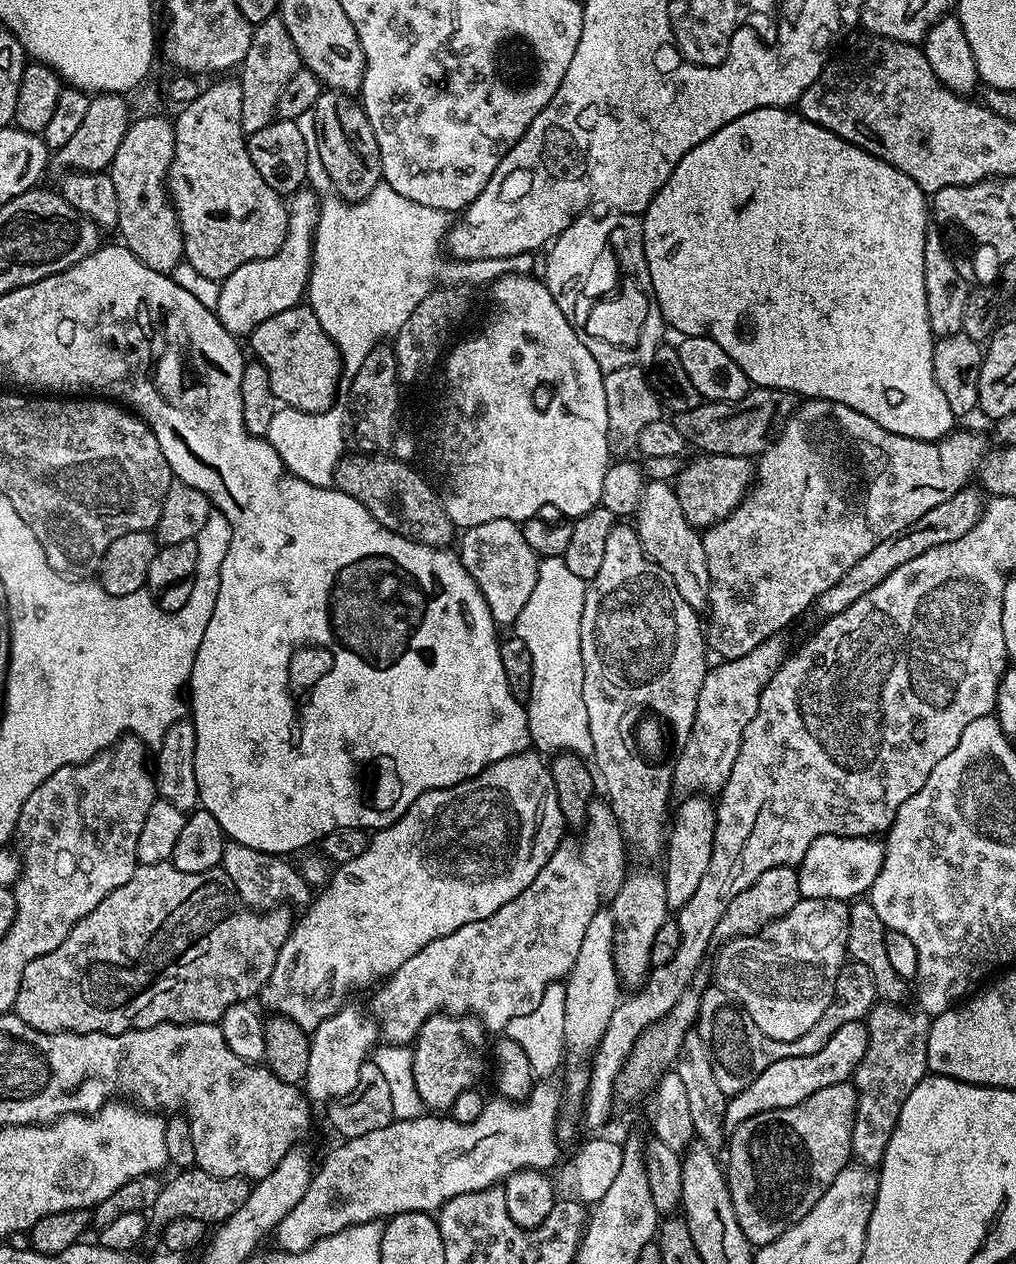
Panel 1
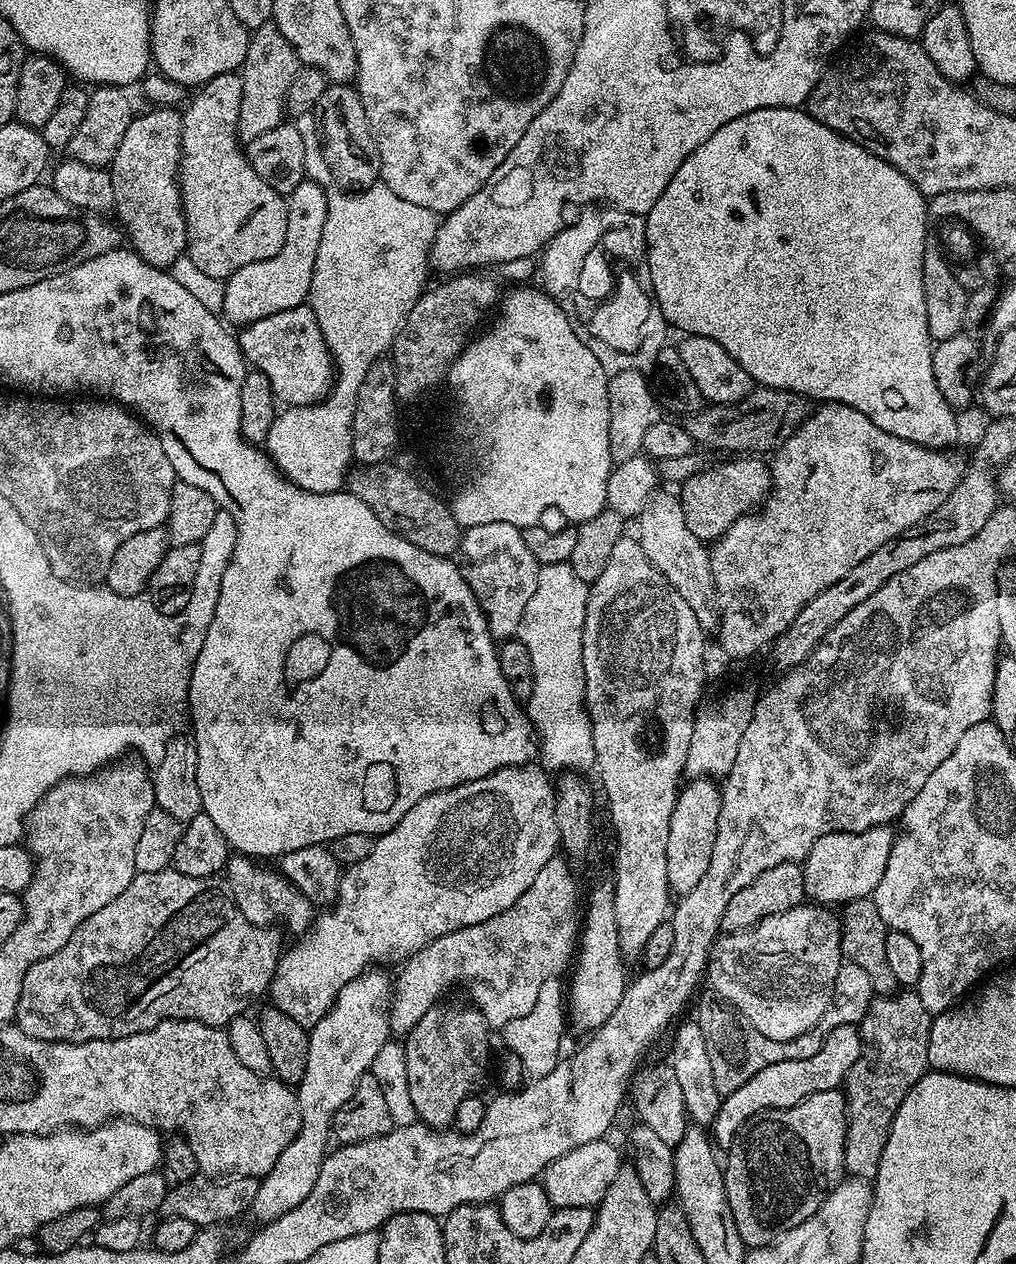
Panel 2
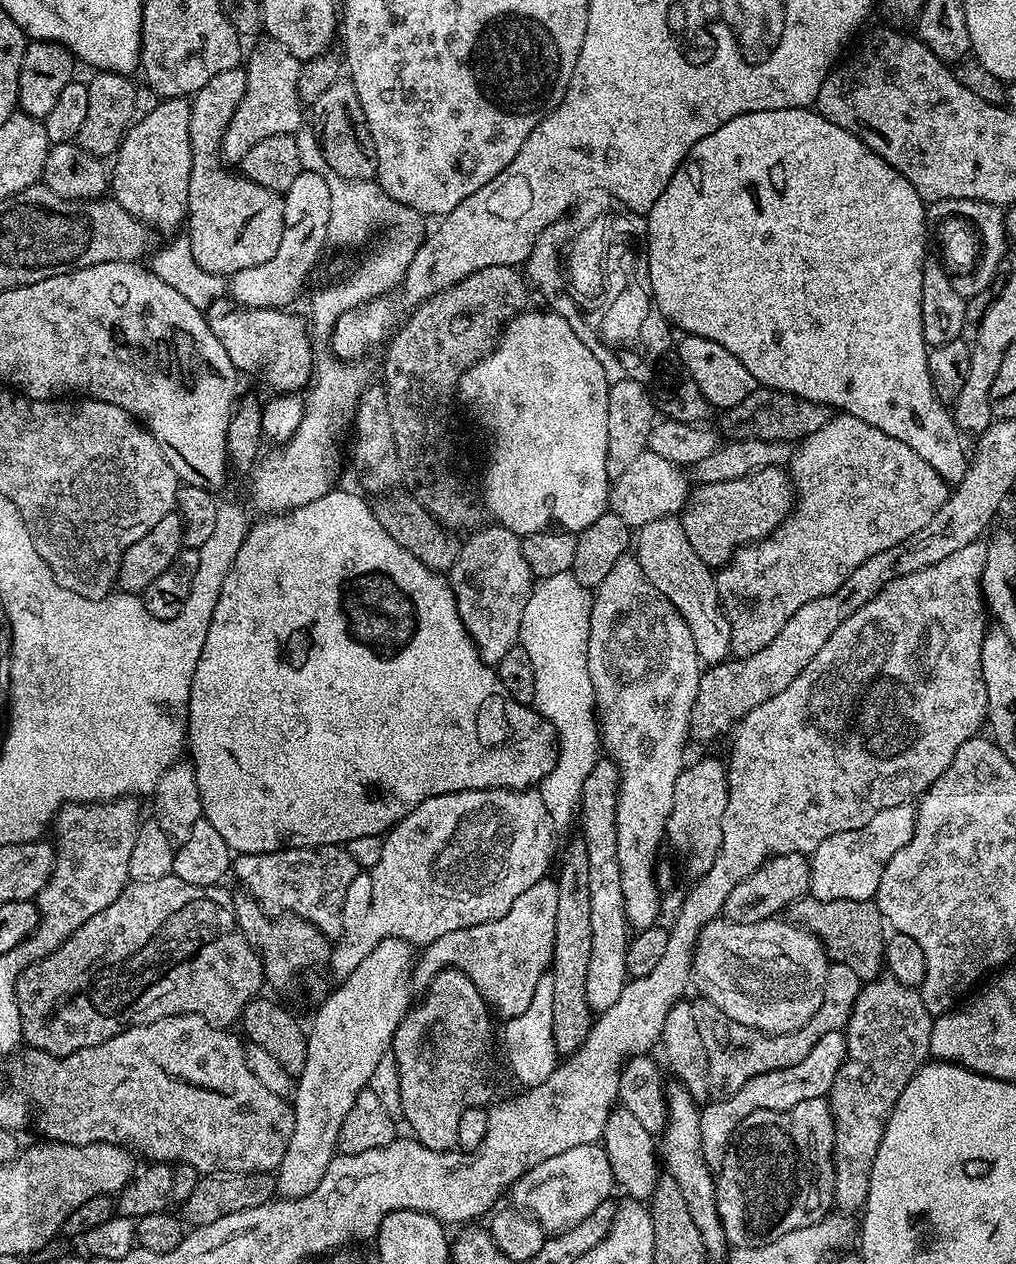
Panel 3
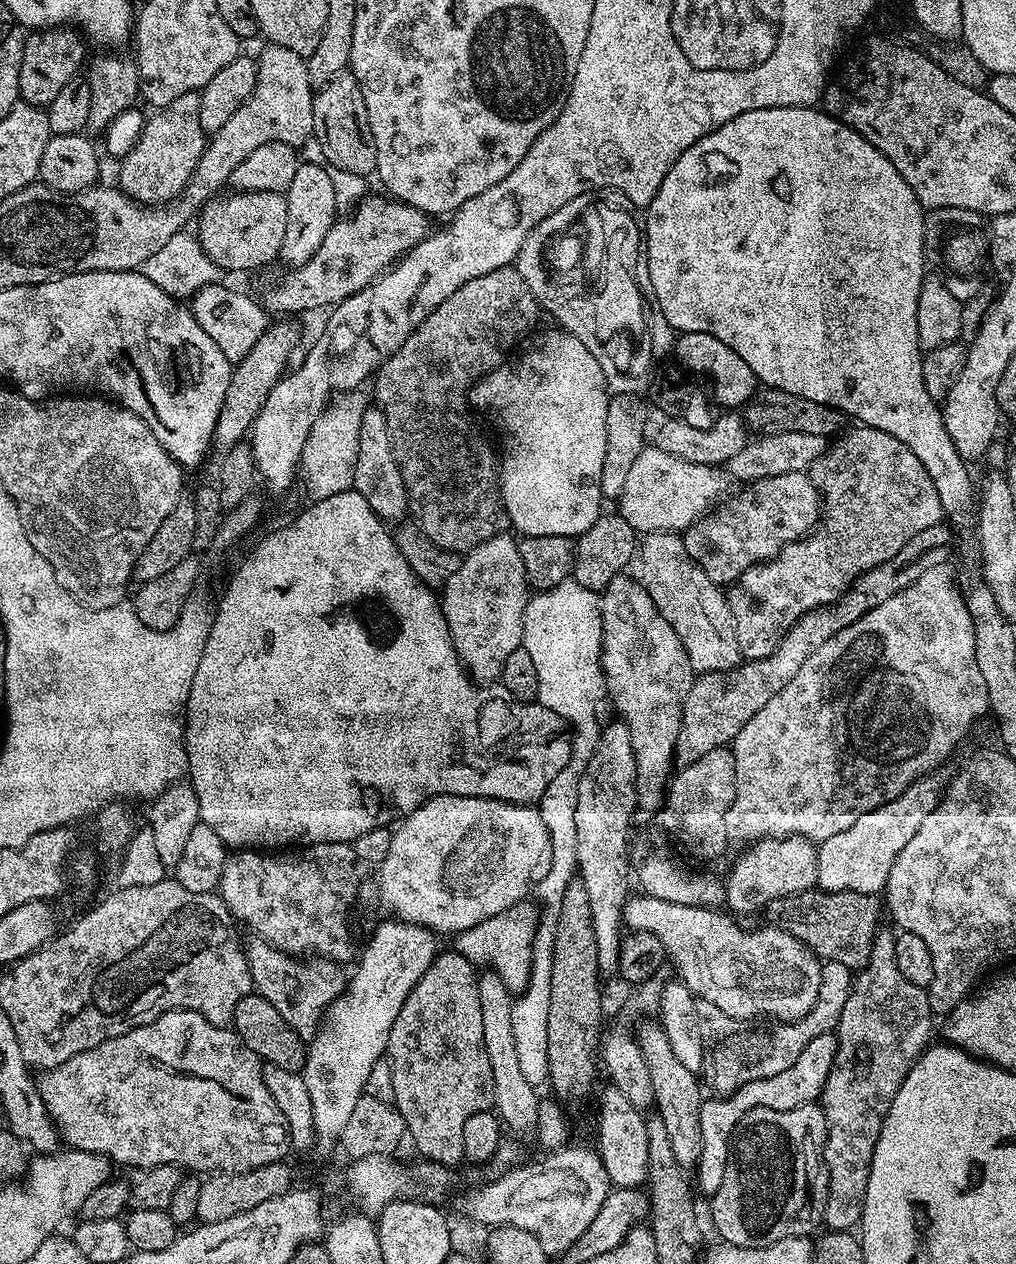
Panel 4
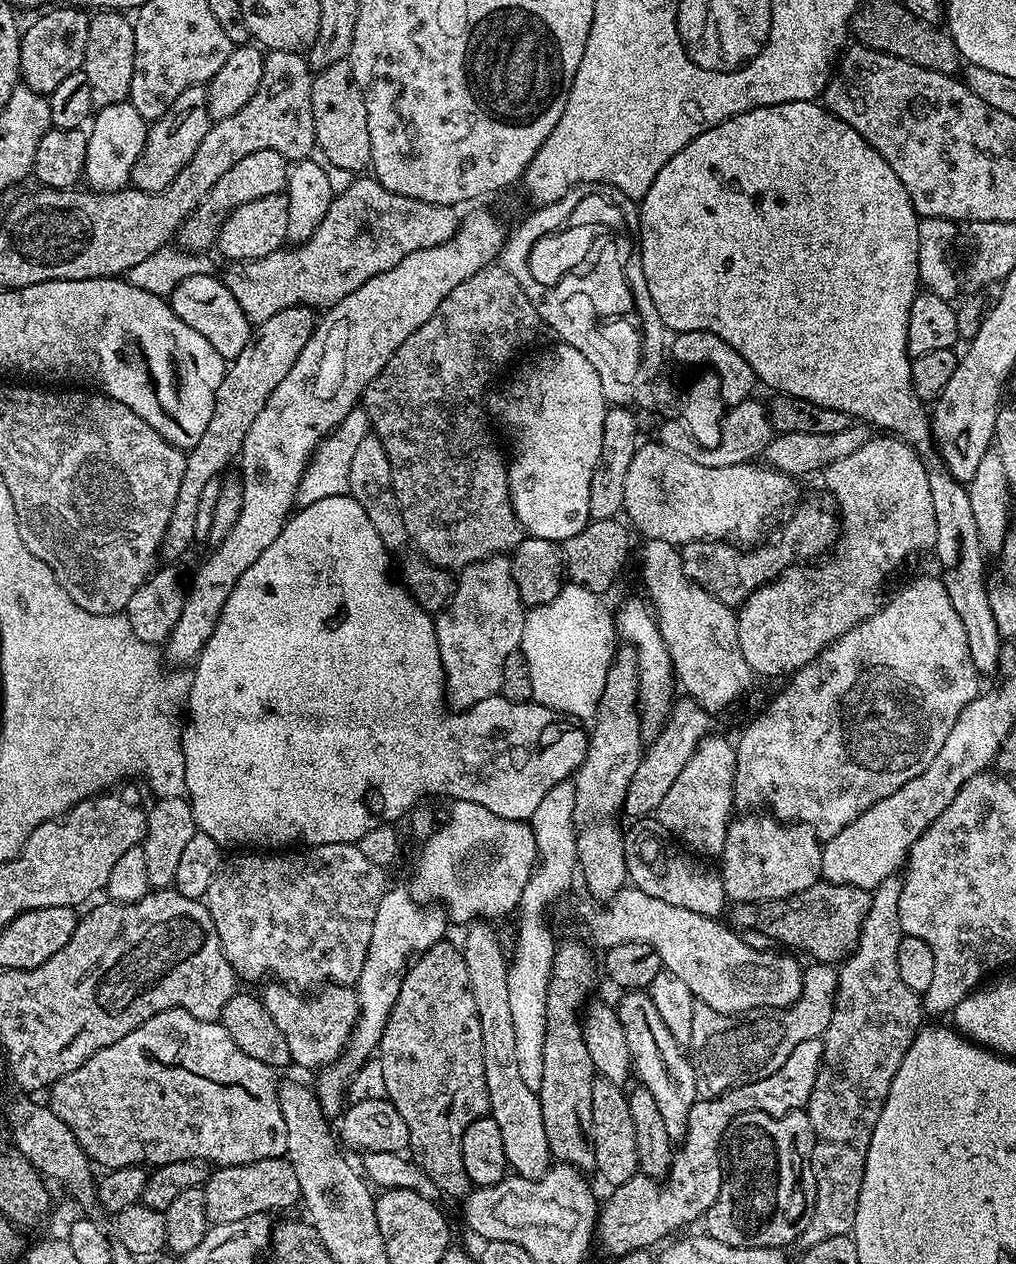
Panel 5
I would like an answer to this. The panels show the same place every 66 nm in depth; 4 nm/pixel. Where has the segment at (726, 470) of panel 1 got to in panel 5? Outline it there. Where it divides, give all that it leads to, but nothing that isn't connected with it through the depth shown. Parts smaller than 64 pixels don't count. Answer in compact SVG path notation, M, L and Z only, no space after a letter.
M804 500L795 505L796 513L788 520L788 528L780 532L772 548L756 546L751 550L723 540L695 540L680 548L682 570L698 586L702 586L723 604L739 606L756 588L769 584L797 562L808 562L825 555L838 539L838 516L835 511L824 508L820 500Z

